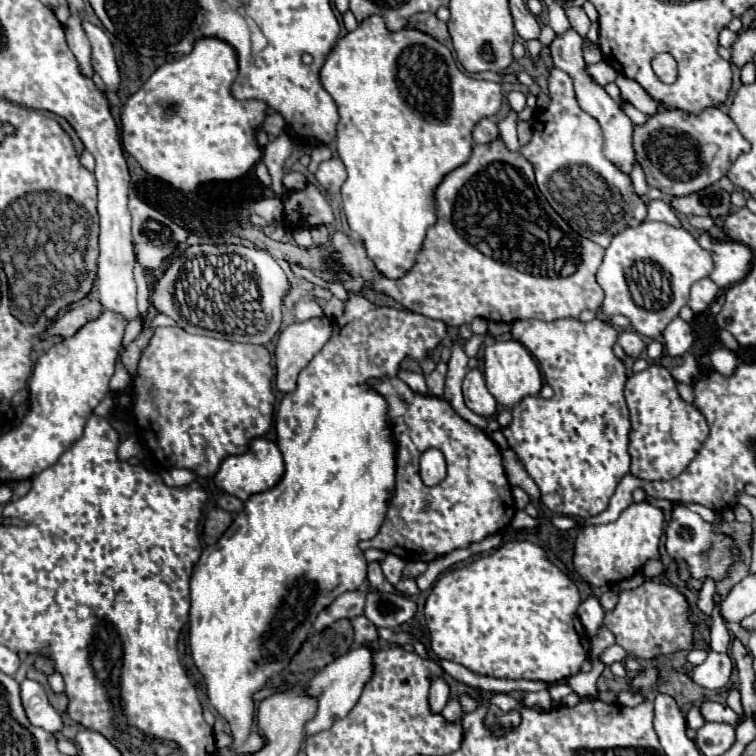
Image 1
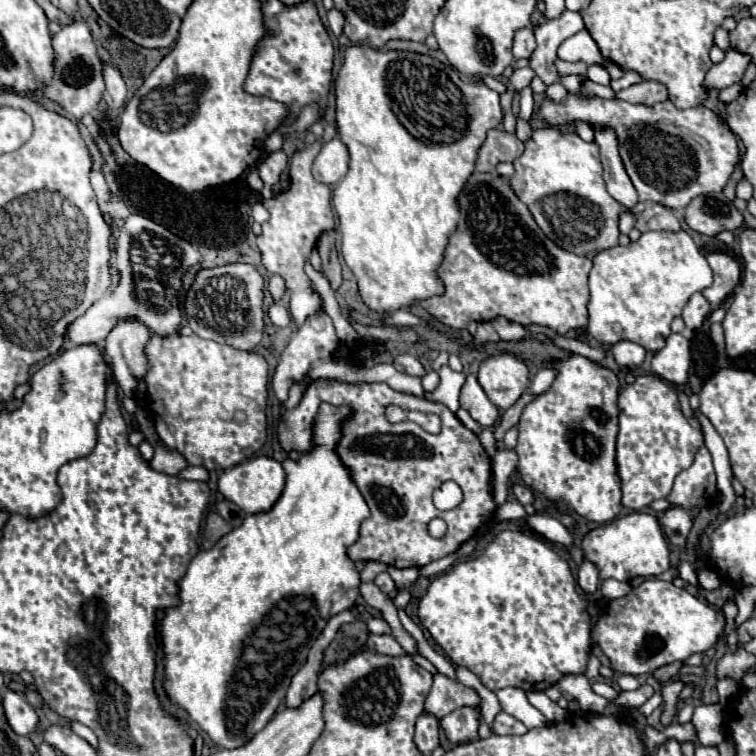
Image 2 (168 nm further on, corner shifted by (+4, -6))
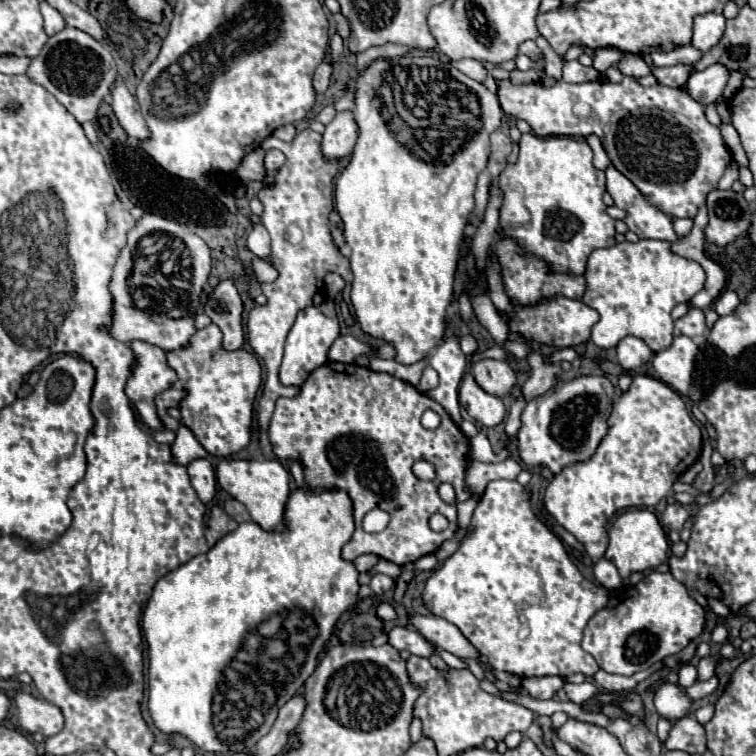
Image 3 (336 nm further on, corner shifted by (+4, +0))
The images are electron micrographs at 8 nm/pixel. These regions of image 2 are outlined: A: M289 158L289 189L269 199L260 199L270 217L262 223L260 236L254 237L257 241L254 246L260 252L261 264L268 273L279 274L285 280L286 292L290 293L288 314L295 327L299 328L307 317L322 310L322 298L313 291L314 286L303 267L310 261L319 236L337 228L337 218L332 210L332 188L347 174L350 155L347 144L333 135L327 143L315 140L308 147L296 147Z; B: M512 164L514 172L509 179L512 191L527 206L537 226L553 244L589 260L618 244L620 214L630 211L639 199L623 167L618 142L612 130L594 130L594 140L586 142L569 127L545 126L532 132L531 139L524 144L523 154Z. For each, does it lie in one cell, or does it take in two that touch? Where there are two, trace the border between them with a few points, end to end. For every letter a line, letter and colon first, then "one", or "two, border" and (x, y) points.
A: two, border (322, 142), (320, 150), (312, 163), (311, 174), (315, 179), (332, 187)
B: two, border (594, 140), (599, 151), (605, 188), (625, 210)

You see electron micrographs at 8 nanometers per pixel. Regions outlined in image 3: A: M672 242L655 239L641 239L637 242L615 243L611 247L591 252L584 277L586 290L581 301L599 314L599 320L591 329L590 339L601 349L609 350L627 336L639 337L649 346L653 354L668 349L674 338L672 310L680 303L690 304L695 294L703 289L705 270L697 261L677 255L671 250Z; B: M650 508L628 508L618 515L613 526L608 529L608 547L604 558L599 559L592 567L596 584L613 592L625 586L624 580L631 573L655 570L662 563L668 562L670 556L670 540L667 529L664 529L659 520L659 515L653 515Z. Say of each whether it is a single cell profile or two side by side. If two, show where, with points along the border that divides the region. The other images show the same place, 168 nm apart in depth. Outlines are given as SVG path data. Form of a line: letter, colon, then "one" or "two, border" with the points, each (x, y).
A: one
B: two, border (603, 558), (609, 560), (624, 579)

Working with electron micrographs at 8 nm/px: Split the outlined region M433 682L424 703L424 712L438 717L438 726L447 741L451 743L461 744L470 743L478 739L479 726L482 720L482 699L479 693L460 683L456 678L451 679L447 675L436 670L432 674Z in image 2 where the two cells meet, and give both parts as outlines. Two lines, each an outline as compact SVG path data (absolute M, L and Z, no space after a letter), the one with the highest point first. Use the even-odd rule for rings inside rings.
M436 670L432 674L433 682L424 703L424 712L435 717L445 717L448 713L461 707L482 705L479 693L460 683L456 678L451 679L447 675Z
M478 706L461 707L438 718L438 726L447 741L461 744L478 739L479 726L482 720L482 710Z

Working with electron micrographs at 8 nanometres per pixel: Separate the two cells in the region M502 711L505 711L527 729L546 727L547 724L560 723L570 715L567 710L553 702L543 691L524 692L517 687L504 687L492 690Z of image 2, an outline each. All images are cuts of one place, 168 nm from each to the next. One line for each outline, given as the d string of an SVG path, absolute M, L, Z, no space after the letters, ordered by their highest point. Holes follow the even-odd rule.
M504 687L492 690L495 693L502 711L505 711L517 721L520 721L527 729L546 727L547 718L527 700L526 692L517 687Z
M528 691L526 697L533 707L545 715L548 724L560 723L570 715L567 710L557 705L557 702L553 702L547 697L543 691Z

